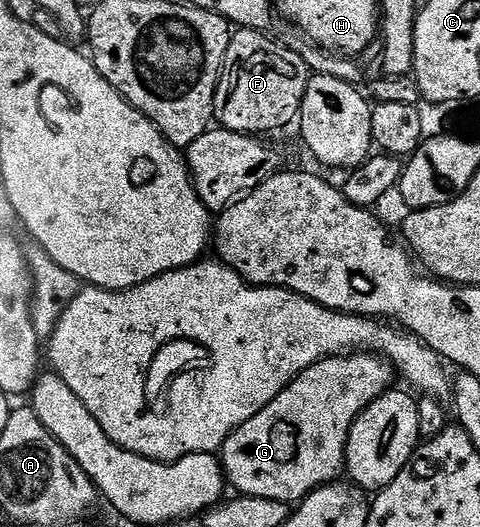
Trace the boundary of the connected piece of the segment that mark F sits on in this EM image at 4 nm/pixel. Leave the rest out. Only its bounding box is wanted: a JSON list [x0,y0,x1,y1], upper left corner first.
[214,29,311,136]

